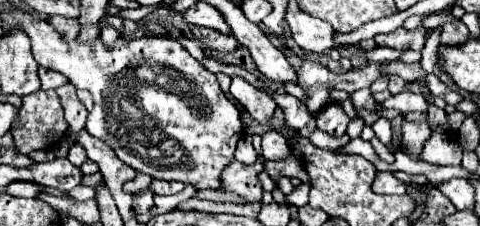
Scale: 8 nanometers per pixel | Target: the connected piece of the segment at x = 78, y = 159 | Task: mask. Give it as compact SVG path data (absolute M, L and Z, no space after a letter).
M78 143L78 145L72 145L70 147L70 153L68 153L68 159L74 163L74 165L82 165L86 159L88 159L88 155L86 155L86 149Z

